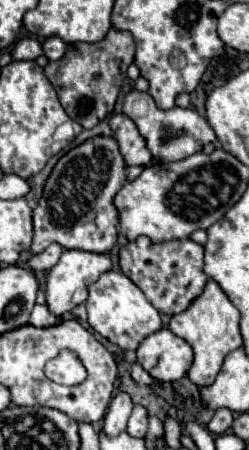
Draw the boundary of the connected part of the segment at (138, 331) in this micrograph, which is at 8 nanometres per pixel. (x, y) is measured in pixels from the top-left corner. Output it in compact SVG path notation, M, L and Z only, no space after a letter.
M106 271L94 285L90 285L90 297L86 301L86 309L88 309L88 323L102 337L106 337L120 349L136 351L136 347L146 335L162 327L158 309L154 309L154 305L146 301L142 289L138 289L122 271Z

